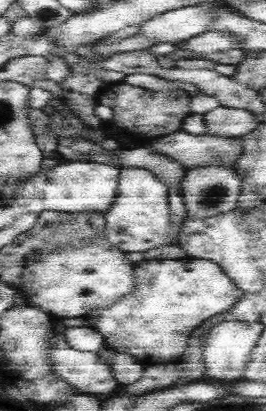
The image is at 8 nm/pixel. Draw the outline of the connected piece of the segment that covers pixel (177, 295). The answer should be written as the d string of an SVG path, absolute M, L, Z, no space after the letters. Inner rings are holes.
M191 256L189 260L169 258L141 262L135 266L135 276L139 280L135 292L123 296L123 300L111 308L87 312L85 318L91 328L97 328L103 336L131 336L131 340L127 340L127 352L135 352L135 356L159 356L159 360L179 356L179 352L187 348L187 336L193 336L205 320L235 308L235 304L247 294L217 262ZM141 328L143 340L135 336Z

